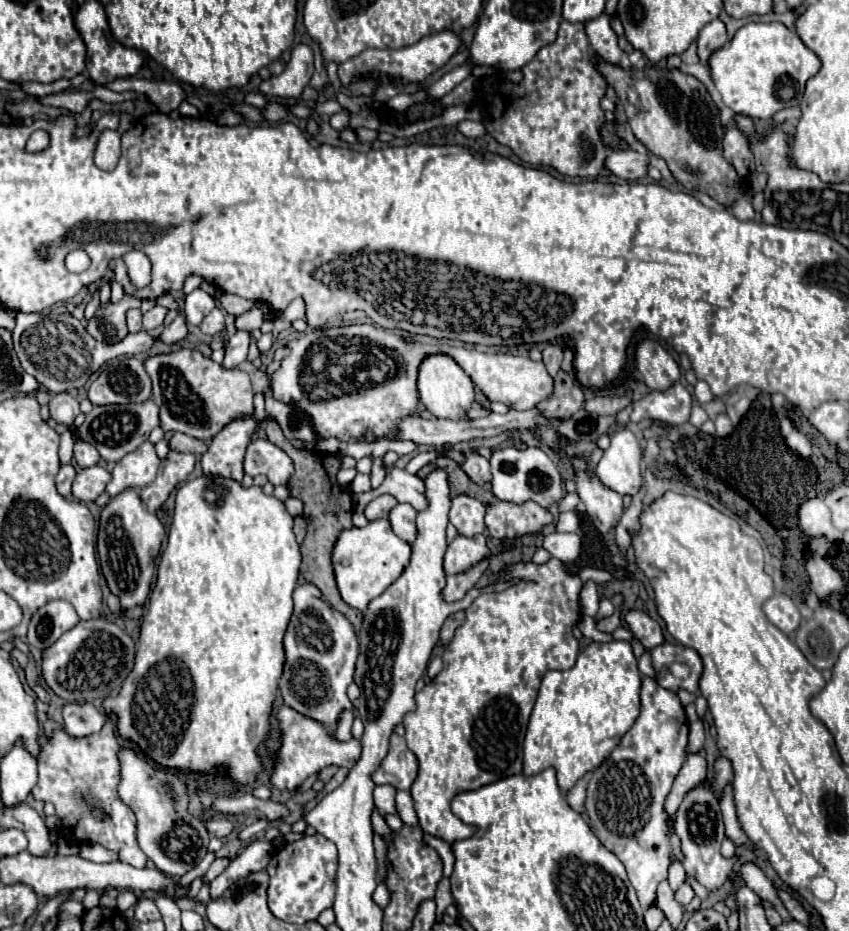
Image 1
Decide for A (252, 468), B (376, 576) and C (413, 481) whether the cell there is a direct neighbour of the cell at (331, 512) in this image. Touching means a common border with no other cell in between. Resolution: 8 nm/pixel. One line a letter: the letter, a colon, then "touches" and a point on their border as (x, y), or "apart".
A: touches (284, 452)
B: touches (334, 575)
C: touches (352, 502)

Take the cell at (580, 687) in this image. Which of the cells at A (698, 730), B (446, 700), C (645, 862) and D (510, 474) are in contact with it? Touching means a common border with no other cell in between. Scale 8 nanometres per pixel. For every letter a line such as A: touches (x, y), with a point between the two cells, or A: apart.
A: apart
B: touches (534, 704)
C: touches (618, 741)
D: apart

